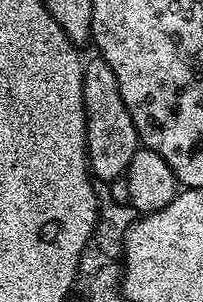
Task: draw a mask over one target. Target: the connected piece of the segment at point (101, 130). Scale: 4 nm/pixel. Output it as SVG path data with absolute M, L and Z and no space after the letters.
M100 56L84 63L83 104L85 105L85 153L89 160L92 177L98 183L108 184L124 175L131 164L131 156L139 149L137 129L123 104L119 92L119 80L111 72L111 64L104 62Z

